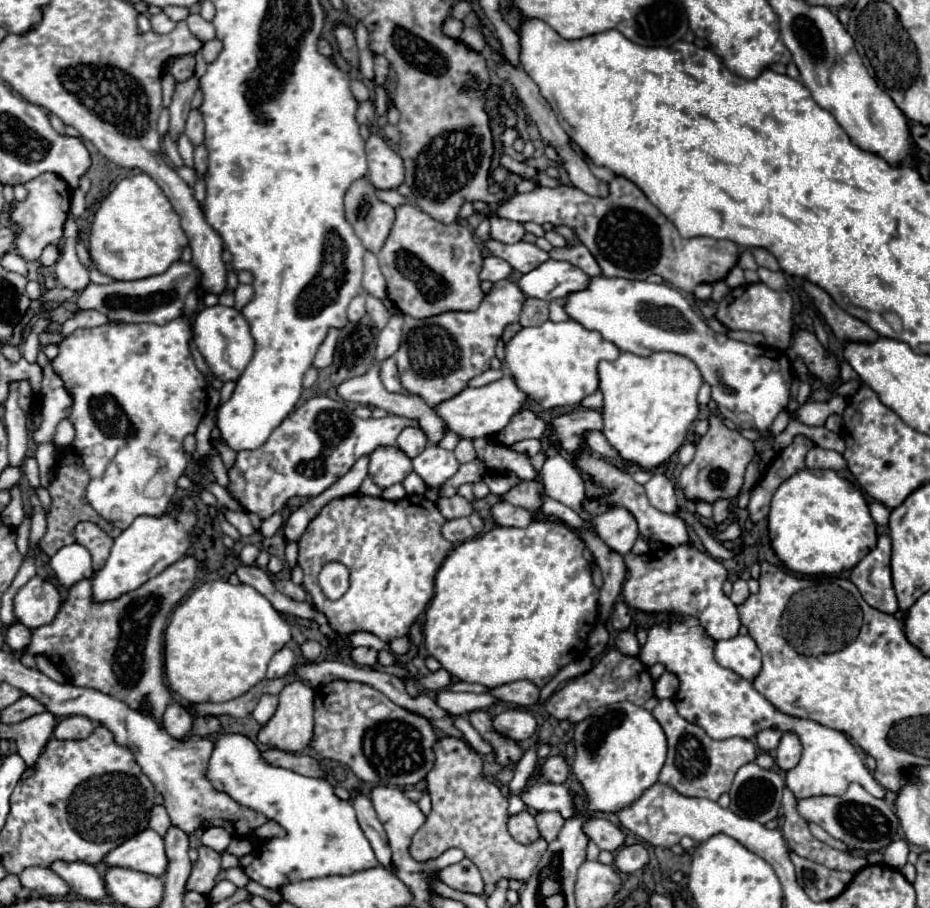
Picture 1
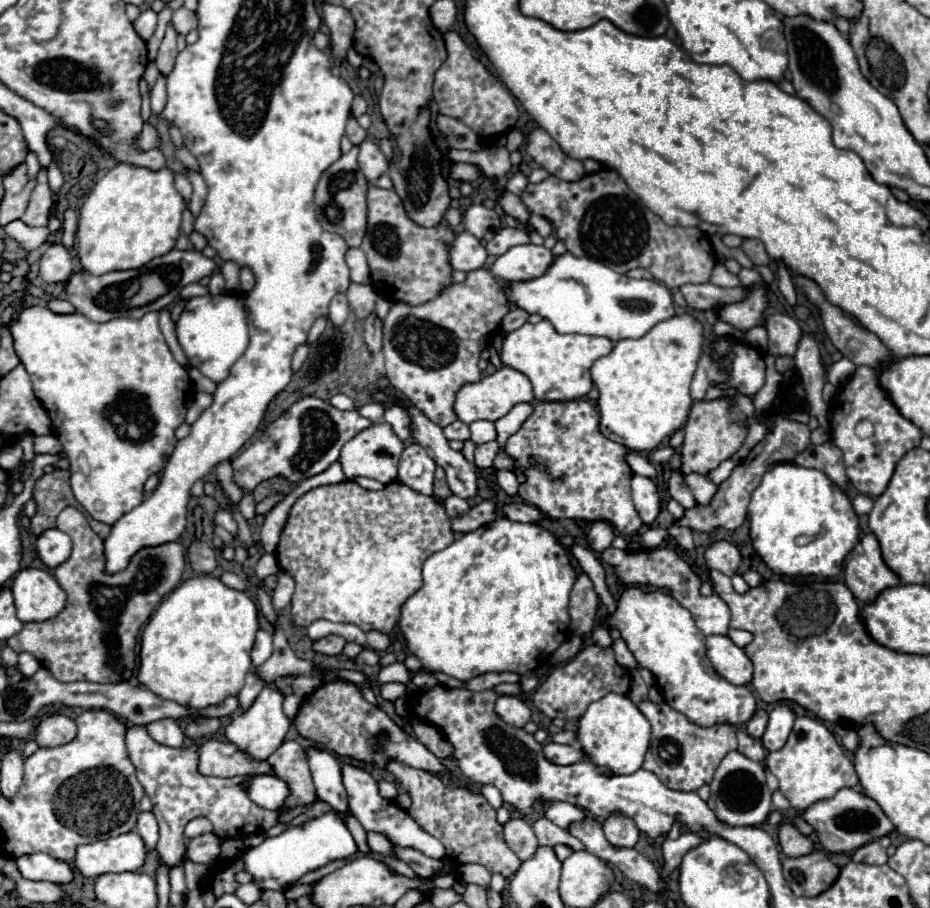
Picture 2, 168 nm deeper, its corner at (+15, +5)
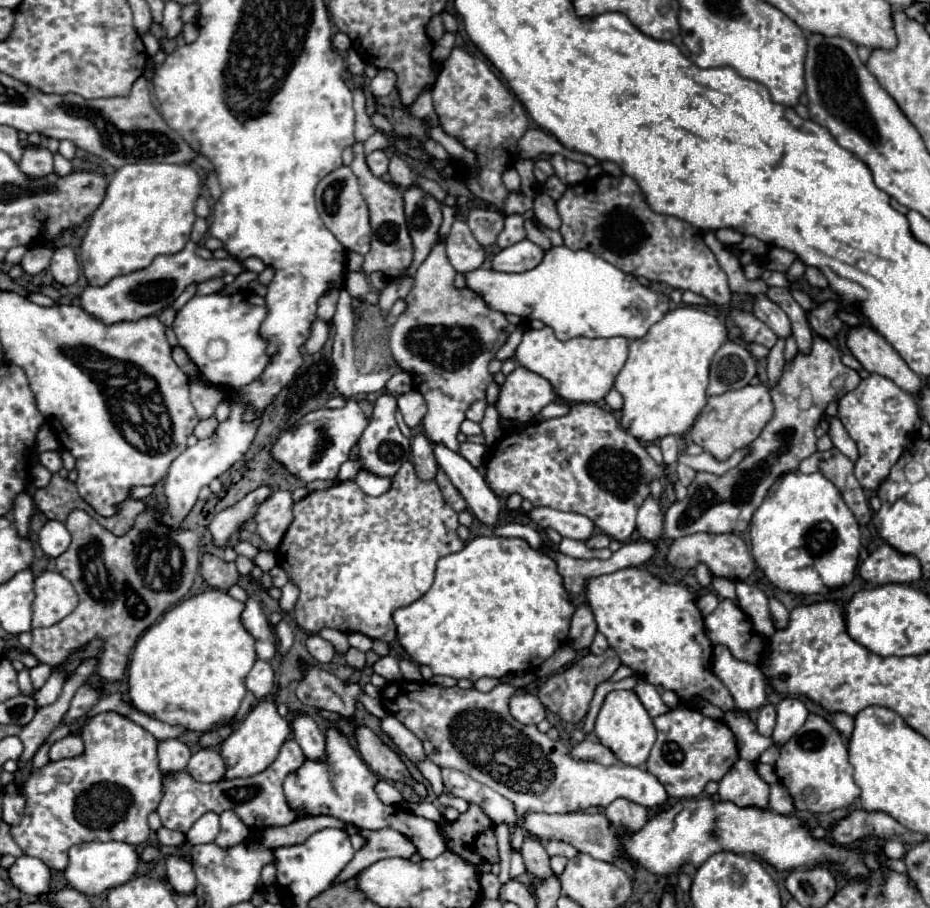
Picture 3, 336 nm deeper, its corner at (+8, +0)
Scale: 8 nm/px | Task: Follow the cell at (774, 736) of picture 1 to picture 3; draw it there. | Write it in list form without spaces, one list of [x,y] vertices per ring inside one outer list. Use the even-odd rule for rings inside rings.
[[[765,705],[759,713],[759,719],[757,719],[757,731],[765,737],[771,737],[773,727],[775,727],[775,707]]]

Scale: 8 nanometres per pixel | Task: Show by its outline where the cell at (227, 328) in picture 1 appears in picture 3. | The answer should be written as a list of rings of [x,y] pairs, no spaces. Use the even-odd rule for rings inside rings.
[[[239,291],[233,295],[213,293],[205,297],[195,295],[183,309],[179,309],[173,331],[179,339],[179,345],[199,367],[199,371],[209,379],[211,385],[239,389],[257,379],[269,363],[265,343],[259,337],[259,325],[265,315],[265,299],[261,295],[255,295],[253,291]],[[213,341],[225,343],[225,351],[219,359],[209,355],[209,347]]]

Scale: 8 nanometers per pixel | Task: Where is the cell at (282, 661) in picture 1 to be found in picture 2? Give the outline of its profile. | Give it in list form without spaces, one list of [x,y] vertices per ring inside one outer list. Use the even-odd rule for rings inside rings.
[[[258,630],[256,632],[256,642],[252,648],[252,664],[254,668],[258,668],[260,664],[264,664],[272,654],[272,634],[266,630]]]

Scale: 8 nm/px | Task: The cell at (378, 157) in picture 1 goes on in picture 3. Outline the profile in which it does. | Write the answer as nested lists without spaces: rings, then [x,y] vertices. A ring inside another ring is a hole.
[[[373,151],[371,155],[367,155],[367,167],[375,177],[381,177],[383,173],[387,173],[389,167],[389,157],[385,151]]]

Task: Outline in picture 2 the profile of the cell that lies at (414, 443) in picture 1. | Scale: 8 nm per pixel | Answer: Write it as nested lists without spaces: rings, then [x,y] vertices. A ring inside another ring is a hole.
[[[400,404],[388,406],[382,420],[388,422],[388,424],[392,424],[394,432],[398,434],[400,440],[406,440],[410,436],[410,424],[412,424],[412,420],[410,420],[410,414],[408,414],[408,410],[404,406],[400,406]]]

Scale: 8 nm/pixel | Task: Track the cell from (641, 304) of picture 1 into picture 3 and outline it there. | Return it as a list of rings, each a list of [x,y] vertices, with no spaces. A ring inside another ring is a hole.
[[[551,247],[539,267],[525,273],[479,269],[465,277],[467,287],[481,293],[491,309],[505,315],[519,315],[525,321],[539,319],[549,325],[561,341],[573,337],[641,339],[649,327],[671,309],[671,299],[665,293],[639,285],[633,275],[619,271],[589,251],[573,251],[567,247]]]

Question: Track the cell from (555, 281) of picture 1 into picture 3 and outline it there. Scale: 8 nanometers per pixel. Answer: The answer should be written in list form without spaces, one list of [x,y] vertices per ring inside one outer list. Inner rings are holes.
[[[523,239],[507,249],[501,249],[491,265],[495,271],[503,271],[503,273],[525,273],[525,271],[531,271],[535,269],[541,261],[543,261],[543,255],[545,251],[531,243],[529,239]]]

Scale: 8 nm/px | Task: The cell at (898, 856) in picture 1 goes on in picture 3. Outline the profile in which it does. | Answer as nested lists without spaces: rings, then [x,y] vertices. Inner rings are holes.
[[[887,841],[887,843],[883,845],[883,851],[885,851],[885,855],[887,855],[889,859],[901,859],[901,857],[905,855],[905,847],[903,847],[903,843],[899,843],[899,841]]]

